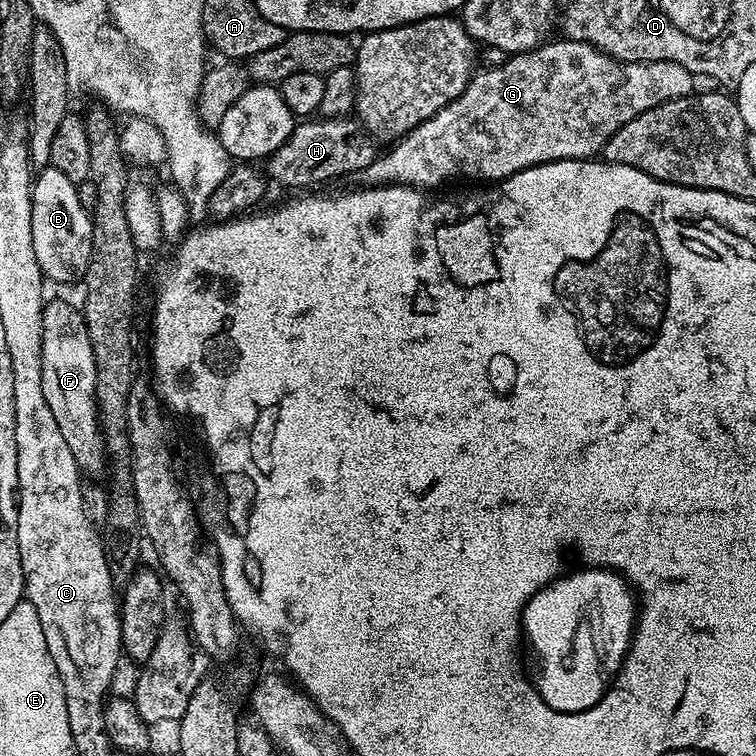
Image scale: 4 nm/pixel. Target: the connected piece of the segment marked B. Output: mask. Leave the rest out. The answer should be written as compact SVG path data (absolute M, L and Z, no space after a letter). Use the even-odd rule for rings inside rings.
M51 166L40 170L32 185L32 245L34 258L41 273L51 283L53 280L56 284L72 284L75 280L83 281L87 277L92 261L92 218L89 209L80 198L78 185L66 178L62 170Z

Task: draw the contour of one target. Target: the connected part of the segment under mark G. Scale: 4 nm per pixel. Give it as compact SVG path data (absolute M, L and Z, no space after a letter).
M559 38L553 44L545 43L543 46L533 48L530 52L517 52L509 55L508 60L502 66L497 68L485 67L484 72L477 71L469 80L468 84L458 94L458 98L451 100L438 114L431 116L426 122L422 122L414 130L410 130L405 136L400 137L391 145L388 153L377 155L370 166L366 166L358 174L358 180L364 186L379 186L382 184L409 184L411 188L421 190L440 190L443 184L452 184L455 180L488 180L484 182L499 182L510 179L514 174L526 170L530 166L539 164L549 164L555 160L590 160L599 157L604 151L606 142L630 122L630 118L638 118L646 110L650 110L659 104L665 104L668 100L677 100L680 96L693 95L692 80L693 73L683 68L680 64L674 62L626 62L625 60L615 60L613 56L607 56L602 50L590 46L581 40L569 40Z

